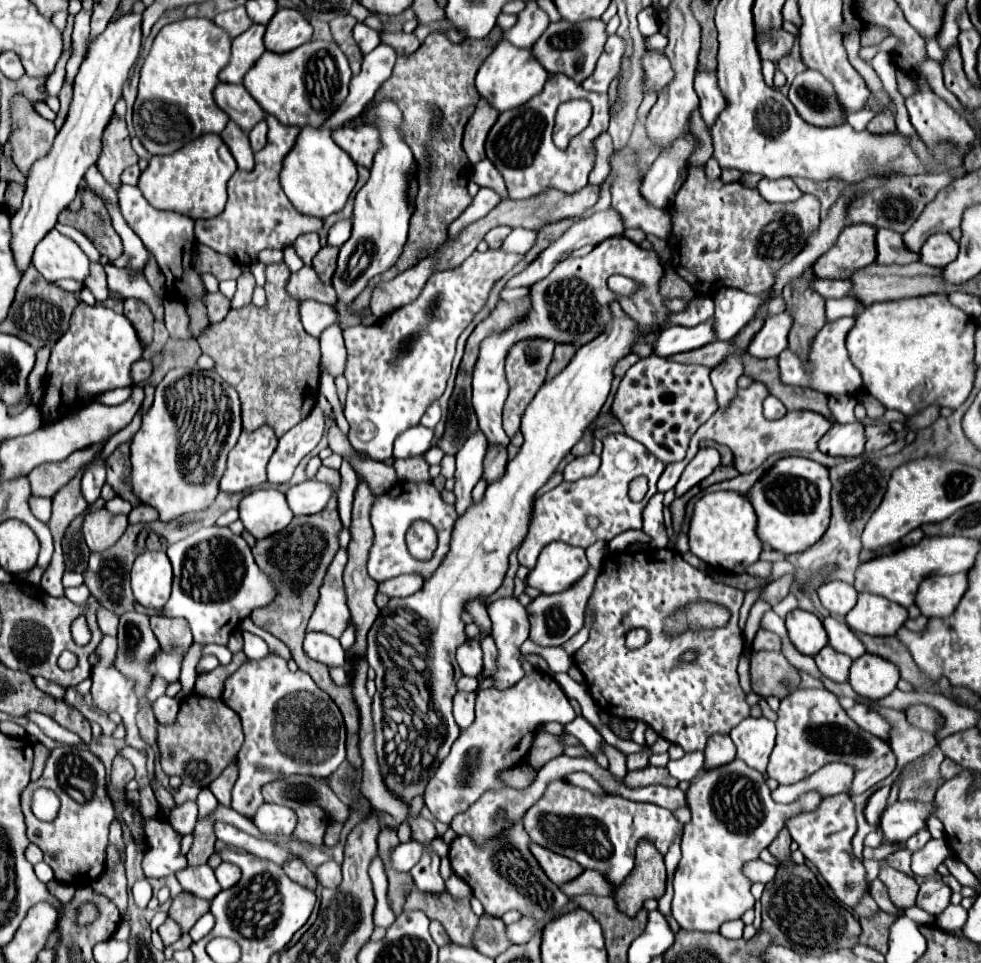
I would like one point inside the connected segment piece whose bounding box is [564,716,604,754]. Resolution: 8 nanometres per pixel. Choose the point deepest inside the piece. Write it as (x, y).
(581, 728)

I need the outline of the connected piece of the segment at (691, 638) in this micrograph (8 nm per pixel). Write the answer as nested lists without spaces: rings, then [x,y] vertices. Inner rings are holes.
[[[648,548],[642,552],[608,554],[602,572],[596,580],[594,594],[590,598],[590,606],[594,610],[594,626],[590,630],[590,638],[572,656],[572,660],[582,670],[588,692],[602,712],[622,720],[642,720],[668,742],[682,746],[684,752],[704,750],[710,736],[728,734],[736,724],[750,716],[750,704],[746,702],[746,694],[740,688],[736,674],[738,658],[744,650],[742,632],[738,628],[738,610],[742,602],[744,590],[732,588],[722,582],[714,582],[706,572],[700,572],[694,566],[690,566],[672,548]],[[694,600],[712,600],[714,604],[724,606],[730,612],[728,624],[722,628],[686,630],[676,636],[668,636],[664,632],[664,622],[688,604],[692,604]],[[632,628],[646,628],[650,632],[650,642],[640,650],[626,648],[624,640]],[[686,652],[696,654],[696,660],[692,664],[682,662],[682,656]]]

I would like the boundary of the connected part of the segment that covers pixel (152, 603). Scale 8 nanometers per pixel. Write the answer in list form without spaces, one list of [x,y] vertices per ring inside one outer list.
[[[144,552],[132,566],[134,598],[146,608],[162,608],[172,590],[172,564],[166,552]]]

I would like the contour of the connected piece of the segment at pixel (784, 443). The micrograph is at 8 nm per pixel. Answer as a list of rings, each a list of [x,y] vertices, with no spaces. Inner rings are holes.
[[[752,382],[748,388],[738,390],[736,400],[732,400],[730,408],[726,408],[724,412],[716,412],[708,422],[704,422],[698,432],[692,436],[690,440],[690,448],[684,460],[680,462],[672,462],[666,466],[664,474],[658,480],[658,490],[666,492],[670,488],[674,488],[684,472],[684,468],[690,464],[690,460],[696,456],[698,452],[698,444],[700,440],[714,440],[718,444],[724,444],[732,450],[734,454],[734,466],[740,474],[748,474],[752,472],[752,468],[758,468],[768,456],[776,454],[776,452],[790,452],[790,450],[798,450],[798,452],[814,452],[818,446],[818,440],[830,430],[830,422],[814,412],[786,412],[784,418],[780,420],[766,420],[762,416],[762,400],[768,396],[768,390],[762,384]]]

